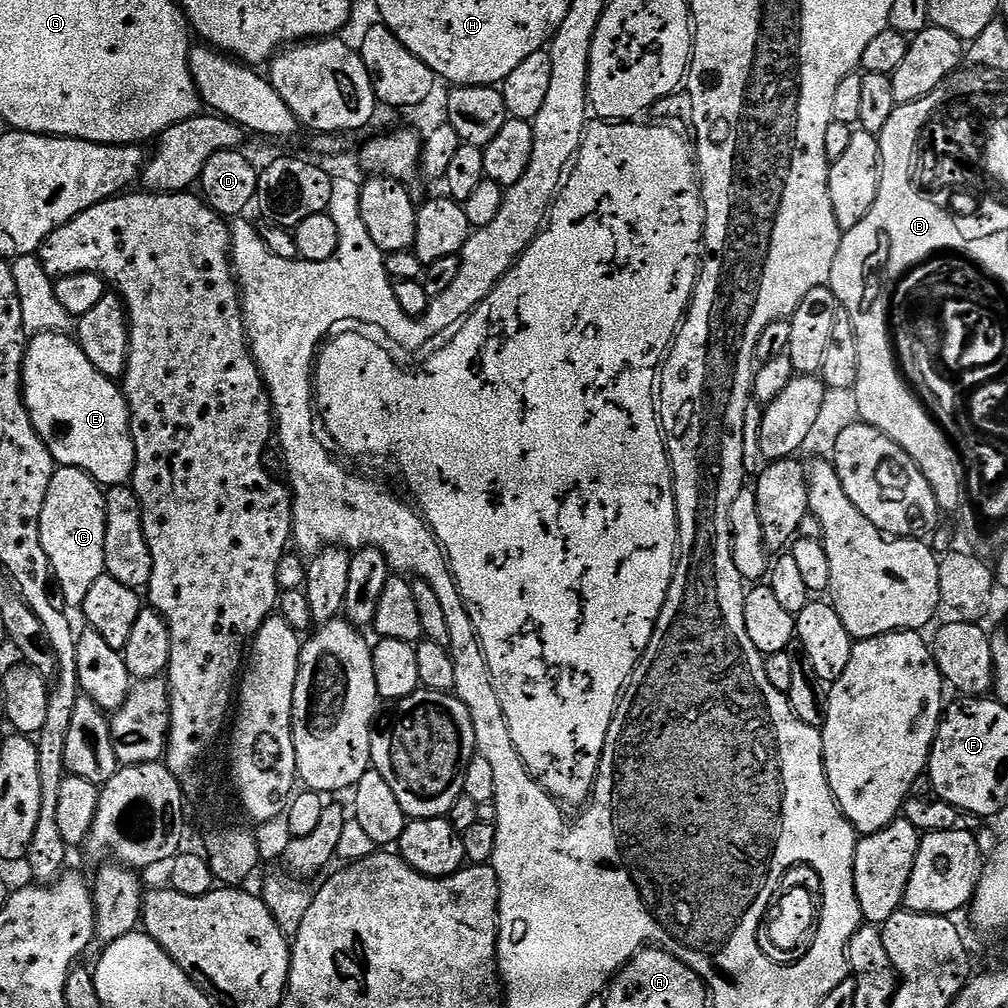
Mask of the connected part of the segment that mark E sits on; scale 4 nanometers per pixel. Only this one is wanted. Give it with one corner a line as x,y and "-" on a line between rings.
43,332
27,341
22,391
30,422
59,467
80,468
105,489
131,481
136,455
123,387
96,369
71,335

